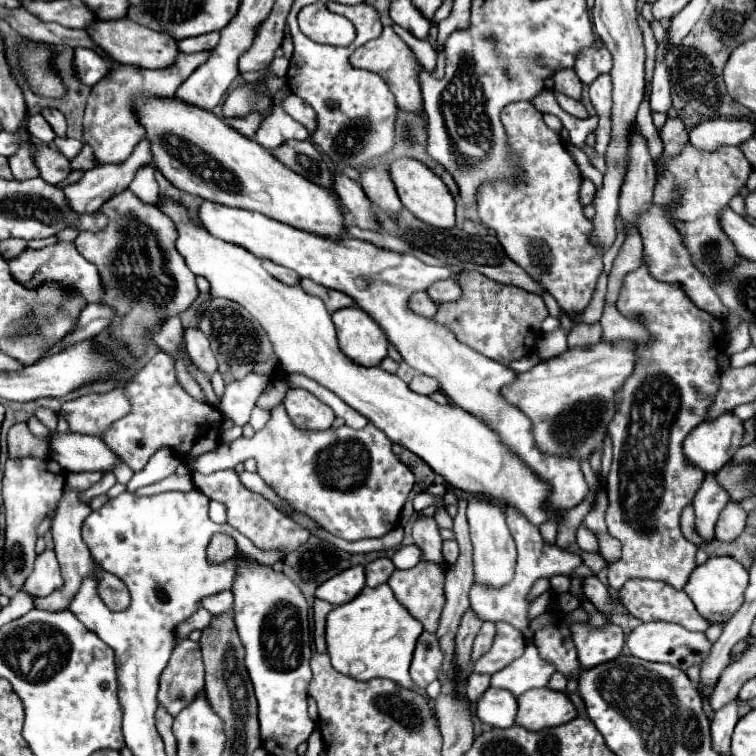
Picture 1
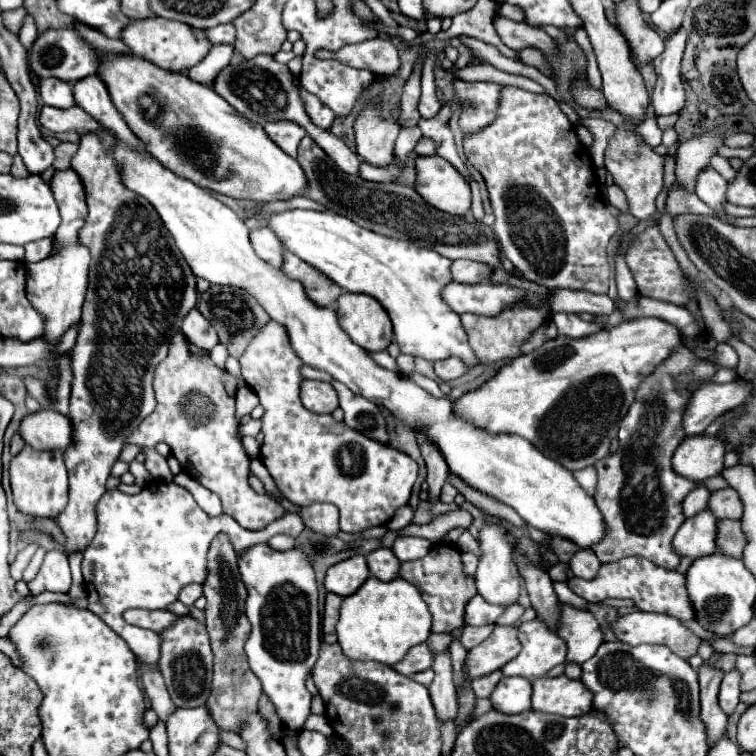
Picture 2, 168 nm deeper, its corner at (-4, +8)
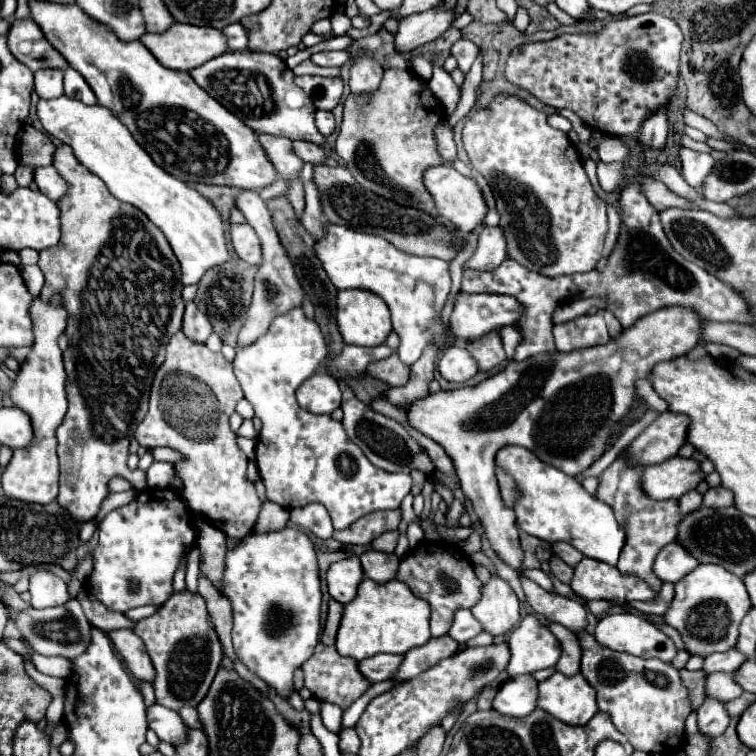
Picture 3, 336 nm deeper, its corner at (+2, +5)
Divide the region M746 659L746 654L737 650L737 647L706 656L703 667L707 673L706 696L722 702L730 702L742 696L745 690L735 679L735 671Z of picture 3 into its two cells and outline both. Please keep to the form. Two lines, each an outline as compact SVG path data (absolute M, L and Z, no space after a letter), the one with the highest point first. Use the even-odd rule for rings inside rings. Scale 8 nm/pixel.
M731 647L728 650L706 656L703 669L706 671L707 675L718 671L735 672L744 664L746 659L746 654L737 650L737 647Z
M718 671L706 677L706 696L717 698L722 702L730 702L742 696L742 685L735 679L735 672Z

